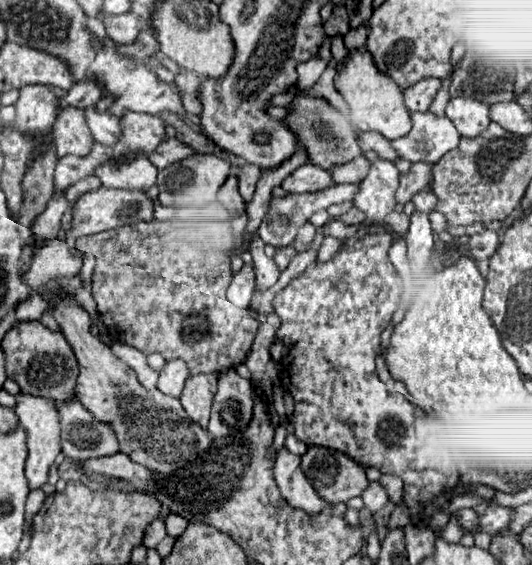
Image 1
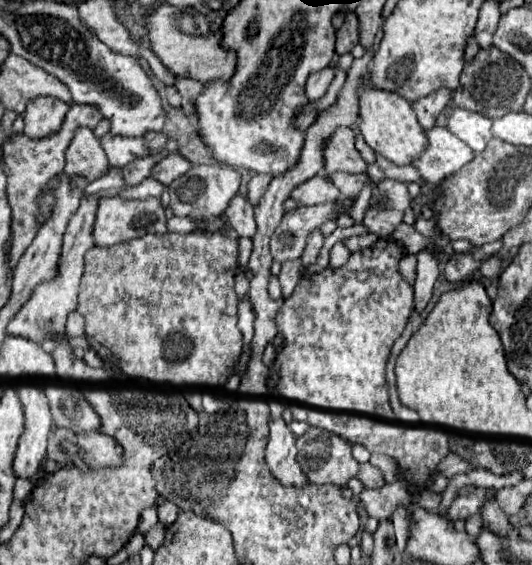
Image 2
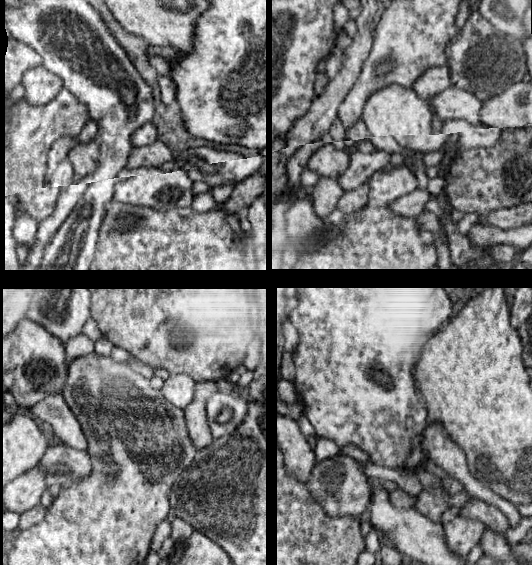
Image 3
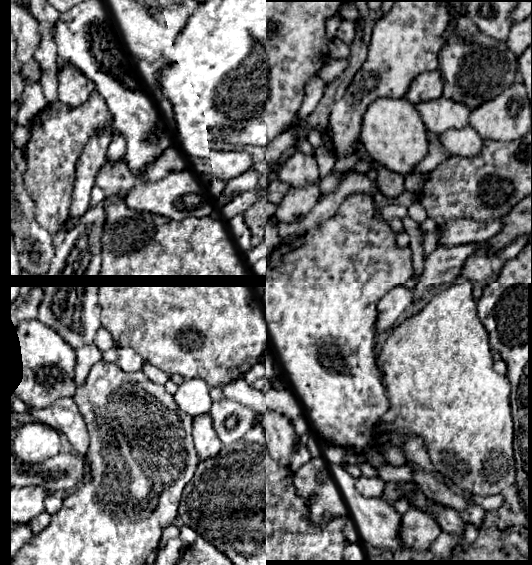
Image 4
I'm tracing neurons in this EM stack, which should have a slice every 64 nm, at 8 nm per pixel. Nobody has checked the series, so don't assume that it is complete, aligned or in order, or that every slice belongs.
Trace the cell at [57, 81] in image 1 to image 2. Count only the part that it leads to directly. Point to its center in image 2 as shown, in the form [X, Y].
[19, 81]

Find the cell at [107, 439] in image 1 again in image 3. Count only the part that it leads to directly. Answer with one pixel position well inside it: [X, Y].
[53, 410]

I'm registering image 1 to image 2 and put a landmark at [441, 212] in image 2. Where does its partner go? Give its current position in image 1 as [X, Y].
[432, 197]

